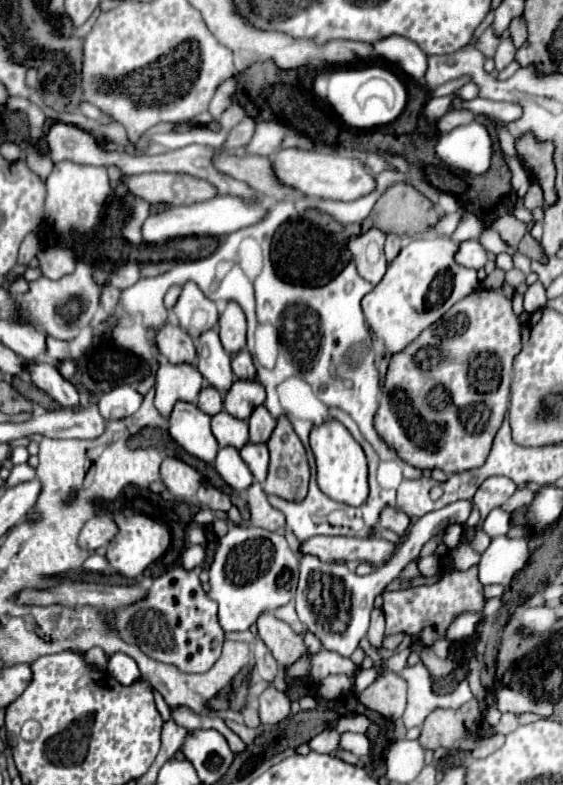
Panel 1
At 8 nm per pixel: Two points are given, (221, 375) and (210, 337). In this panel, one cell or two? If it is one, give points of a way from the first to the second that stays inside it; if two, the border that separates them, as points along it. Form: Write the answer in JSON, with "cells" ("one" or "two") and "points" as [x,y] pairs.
{"cells":"one","points":[[218,373]]}

